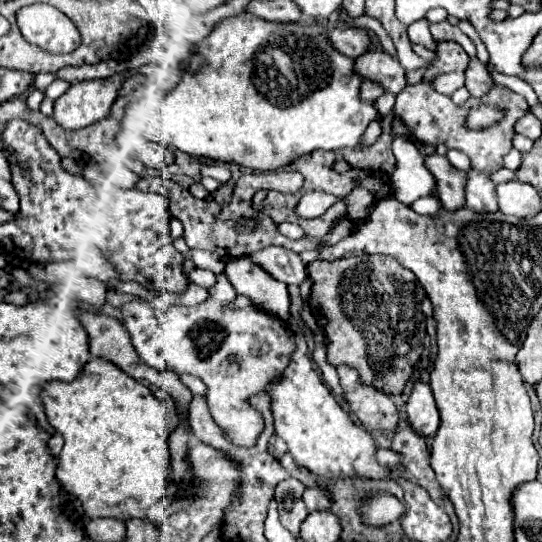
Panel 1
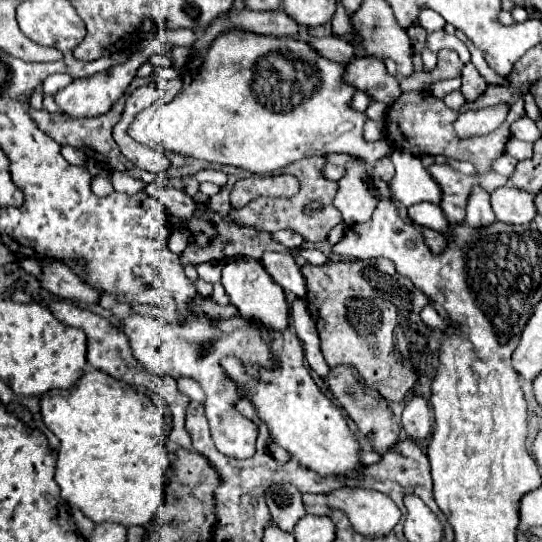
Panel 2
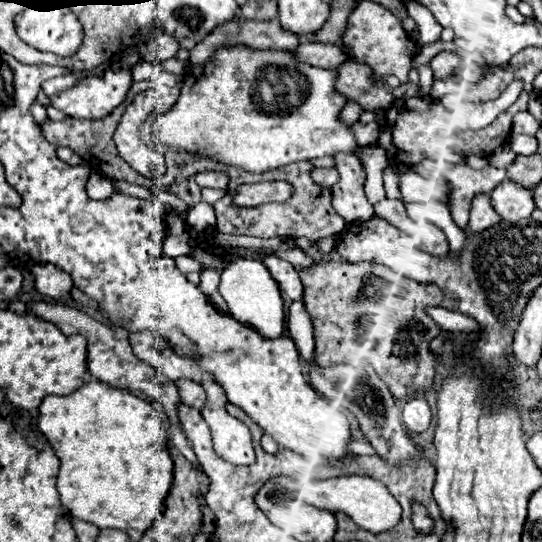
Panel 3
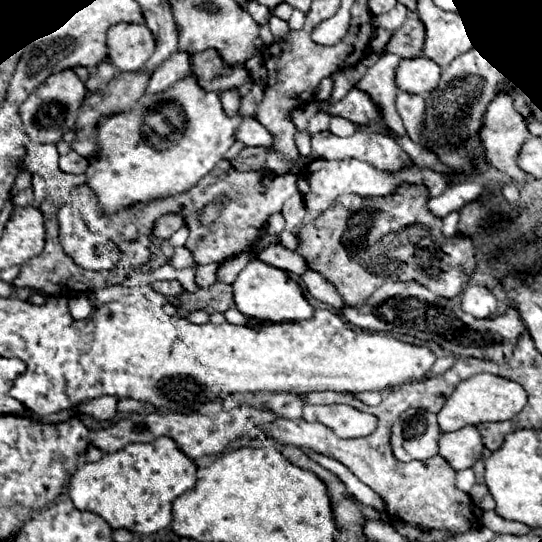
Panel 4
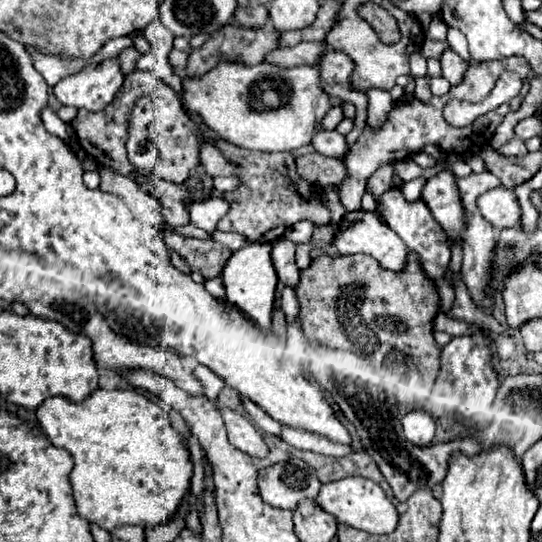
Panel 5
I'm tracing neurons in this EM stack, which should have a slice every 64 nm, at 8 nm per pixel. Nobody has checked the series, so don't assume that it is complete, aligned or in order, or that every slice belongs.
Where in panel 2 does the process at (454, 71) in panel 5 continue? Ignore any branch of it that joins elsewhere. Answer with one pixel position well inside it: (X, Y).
(473, 86)

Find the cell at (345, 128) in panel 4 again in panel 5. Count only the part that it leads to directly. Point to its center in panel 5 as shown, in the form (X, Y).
(412, 190)

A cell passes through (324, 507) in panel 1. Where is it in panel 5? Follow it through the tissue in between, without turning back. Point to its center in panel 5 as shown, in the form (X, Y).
(362, 503)

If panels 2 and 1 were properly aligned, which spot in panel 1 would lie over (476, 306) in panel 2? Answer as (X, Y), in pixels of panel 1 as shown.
(479, 300)

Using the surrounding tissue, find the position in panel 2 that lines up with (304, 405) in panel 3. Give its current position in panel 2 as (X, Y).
(306, 399)

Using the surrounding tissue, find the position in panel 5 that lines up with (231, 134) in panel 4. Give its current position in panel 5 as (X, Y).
(320, 138)

